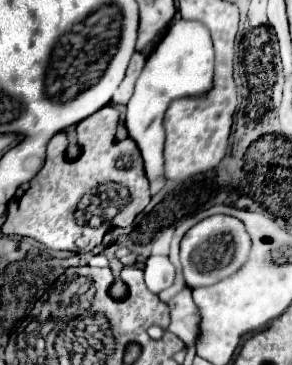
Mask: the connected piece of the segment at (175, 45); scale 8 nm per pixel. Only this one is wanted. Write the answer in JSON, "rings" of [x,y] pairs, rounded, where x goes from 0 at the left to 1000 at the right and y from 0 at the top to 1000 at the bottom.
{"rings":[[[634,49],[599,55],[551,104],[551,115],[503,153],[497,181],[462,225],[462,252],[435,279],[428,345],[442,356],[442,378],[455,378],[483,411],[510,493],[558,482],[565,362],[551,334],[579,279],[620,263],[695,258],[723,241],[723,225],[729,225],[729,121],[709,71]]]}

